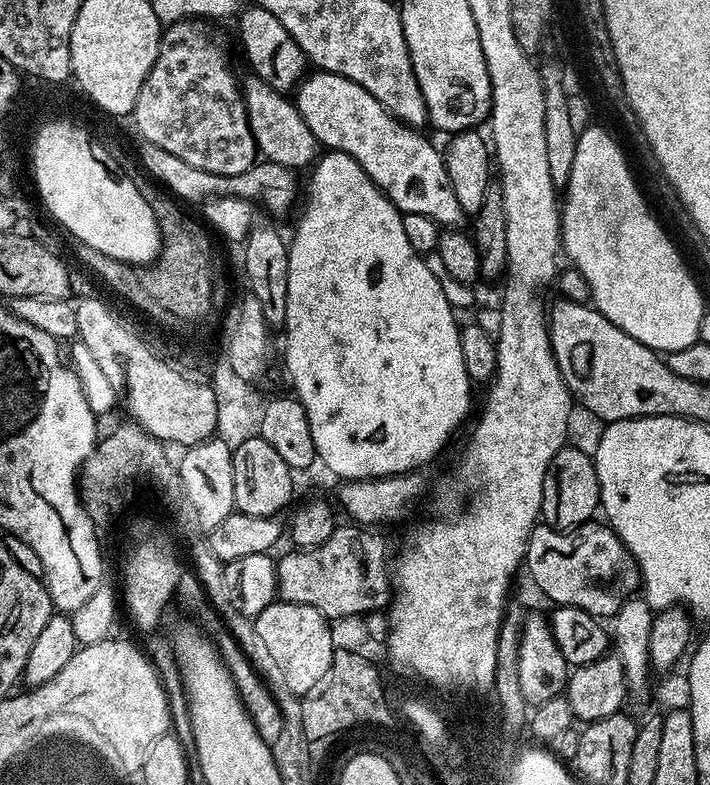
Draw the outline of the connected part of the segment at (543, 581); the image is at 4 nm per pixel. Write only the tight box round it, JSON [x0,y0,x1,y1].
[526,523,641,618]

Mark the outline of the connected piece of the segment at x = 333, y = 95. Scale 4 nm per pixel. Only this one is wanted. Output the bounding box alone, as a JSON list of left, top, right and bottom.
[294,71,466,230]

